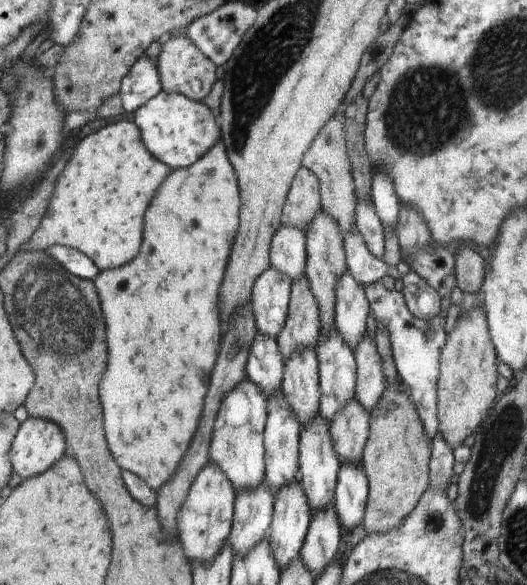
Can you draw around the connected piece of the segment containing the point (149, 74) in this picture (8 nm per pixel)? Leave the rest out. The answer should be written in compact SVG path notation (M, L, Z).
M142 56L134 68L120 76L121 88L119 91L122 99L123 110L135 112L140 105L154 98L163 88L157 71L156 60Z

